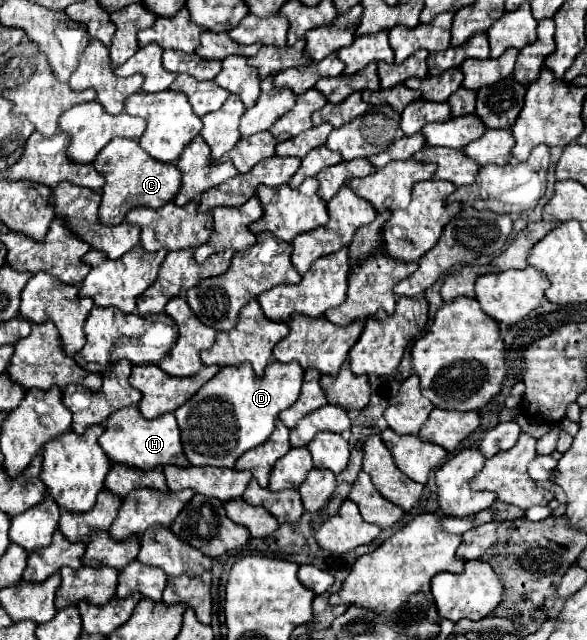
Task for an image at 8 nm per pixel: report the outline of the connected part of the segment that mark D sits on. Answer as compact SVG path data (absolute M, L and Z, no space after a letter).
M271 361L261 377L255 375L249 363L221 367L221 371L207 381L191 401L175 411L187 459L193 465L233 467L245 451L261 445L273 433L279 413L297 401L303 375L305 371L297 361Z

